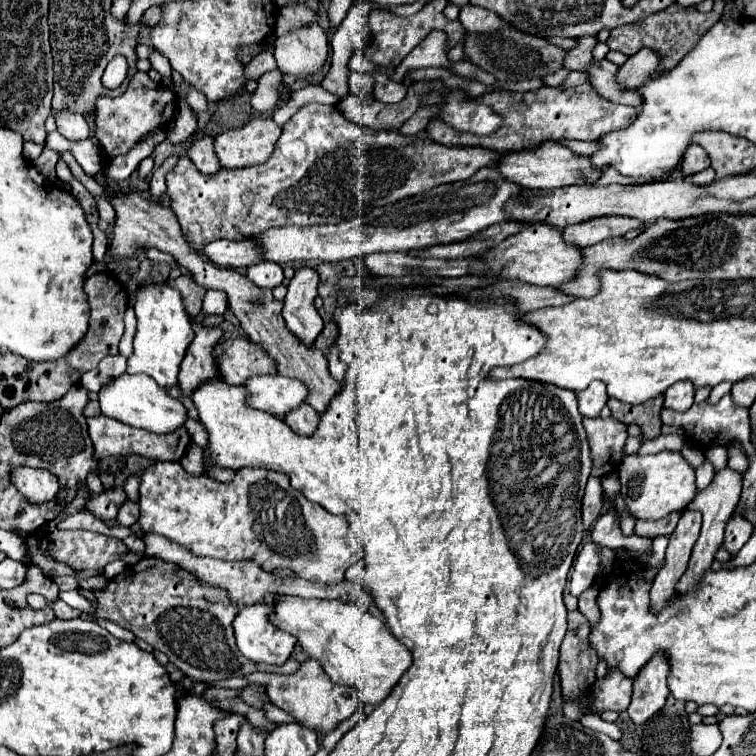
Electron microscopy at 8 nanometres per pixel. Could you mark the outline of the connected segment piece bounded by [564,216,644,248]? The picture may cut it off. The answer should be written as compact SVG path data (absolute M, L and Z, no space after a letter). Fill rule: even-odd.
M598 216L598 220L586 220L586 222L578 222L572 224L564 230L564 238L570 244L578 244L580 248L586 246L594 246L606 238L612 236L624 236L630 230L638 230L640 226L644 226L642 220L626 220L622 216Z

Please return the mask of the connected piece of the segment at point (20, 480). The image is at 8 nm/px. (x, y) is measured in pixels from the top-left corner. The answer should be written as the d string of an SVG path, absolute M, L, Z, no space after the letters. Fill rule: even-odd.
M18 466L14 468L14 472L10 474L12 484L18 488L18 492L30 500L30 504L42 504L52 500L58 490L58 476L54 476L52 472L46 470L38 470L38 468L28 468L28 466Z

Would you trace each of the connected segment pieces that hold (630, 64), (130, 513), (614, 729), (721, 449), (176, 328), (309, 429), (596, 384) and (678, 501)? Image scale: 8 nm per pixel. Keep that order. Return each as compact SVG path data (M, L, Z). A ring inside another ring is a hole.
M642 48L642 52L636 52L626 60L626 64L618 70L618 82L626 88L642 86L650 76L658 70L658 56L650 52L650 48Z
M126 500L120 508L118 508L118 516L116 520L120 522L120 526L132 526L137 522L139 516L139 503Z
M586 714L586 716L582 716L582 718L580 718L580 724L582 724L584 728L588 728L588 730L608 734L608 736L610 736L610 738L614 738L614 740L618 740L618 738L622 736L616 724L604 722L604 720L602 720L601 716L598 716L598 714Z
M713 446L708 449L705 456L710 460L714 466L715 473L724 468L727 465L727 448L726 446Z
M150 272L150 276L138 286L134 312L138 318L138 332L134 336L134 352L128 358L126 372L144 372L152 376L162 388L176 384L180 362L194 338L190 316L186 316L186 310L182 308L182 294L176 288L170 288L168 280L160 272Z
M302 404L300 408L288 412L284 420L286 420L286 424L290 424L290 428L296 434L312 436L316 432L316 428L318 428L320 416L318 416L318 412L314 412L314 408L310 408L310 404Z
M594 380L586 390L578 392L578 408L582 416L596 418L600 416L600 410L606 406L608 394L606 394L606 384L600 380Z
M658 452L650 456L626 456L618 468L622 498L636 520L660 520L670 512L684 510L696 496L694 468L680 452Z

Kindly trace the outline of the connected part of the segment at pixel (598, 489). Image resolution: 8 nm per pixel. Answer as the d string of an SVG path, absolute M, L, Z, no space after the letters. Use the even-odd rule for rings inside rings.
M590 476L588 484L586 484L586 492L584 492L584 500L582 500L582 520L584 520L584 528L592 528L592 524L596 522L596 518L602 512L602 486L600 486L600 478Z

